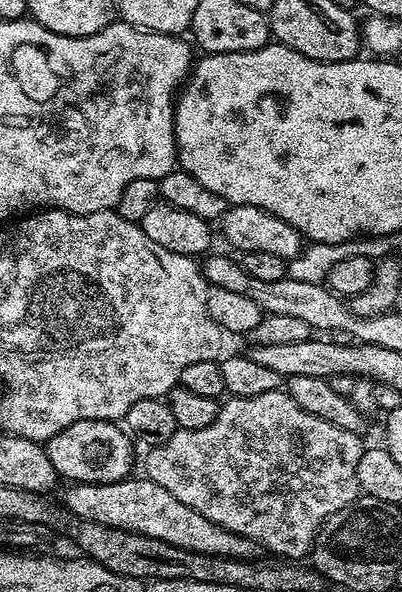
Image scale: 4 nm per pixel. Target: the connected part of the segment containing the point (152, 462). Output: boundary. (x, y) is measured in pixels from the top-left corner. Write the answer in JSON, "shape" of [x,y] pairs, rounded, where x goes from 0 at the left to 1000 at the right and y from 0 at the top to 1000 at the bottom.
{"shape":[[[704,655],[684,657],[682,660],[662,660],[662,667],[632,667],[629,671],[567,671],[555,679],[542,694],[542,708],[532,708],[532,715],[522,715],[522,721],[502,721],[493,728],[473,728],[470,725],[440,725],[433,735],[423,735],[423,742],[413,742],[398,752],[381,752],[366,762],[368,767],[358,772],[358,799],[356,804],[366,811],[393,816],[393,823],[413,823],[413,829],[423,829],[423,836],[433,836],[433,843],[443,843],[453,850],[463,850],[463,856],[483,856],[483,863],[493,863],[493,870],[512,870],[512,877],[522,877],[522,883],[542,883],[542,890],[562,890],[562,897],[577,897],[582,904],[602,904],[612,910],[622,910],[632,917],[642,917],[649,929],[672,932],[697,944],[756,944],[776,932],[776,919],[791,904],[791,897],[806,889],[806,880],[821,870],[831,870],[851,856],[876,851],[896,833],[891,823],[891,775],[900,775],[910,757],[908,747],[896,747],[898,740],[871,728],[851,728],[851,721],[831,721],[831,715],[811,715],[811,708],[791,708],[791,701],[771,701],[771,694],[751,694],[751,688],[741,688],[741,681],[731,681],[731,674]]]}

